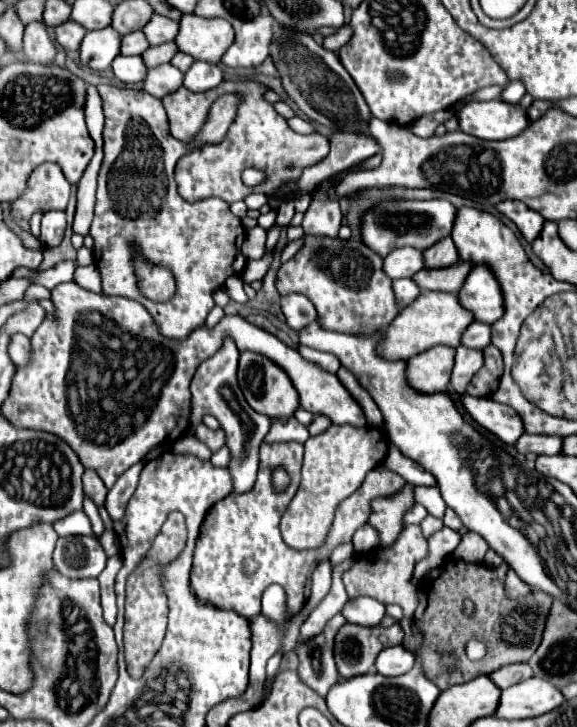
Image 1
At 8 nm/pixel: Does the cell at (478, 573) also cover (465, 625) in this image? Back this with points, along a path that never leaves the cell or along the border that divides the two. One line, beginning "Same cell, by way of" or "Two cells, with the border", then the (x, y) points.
Same cell, by way of (480, 615)

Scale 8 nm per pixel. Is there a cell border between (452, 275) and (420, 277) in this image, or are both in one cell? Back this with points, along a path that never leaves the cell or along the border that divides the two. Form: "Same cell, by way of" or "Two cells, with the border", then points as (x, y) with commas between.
Same cell, by way of (437, 282)

